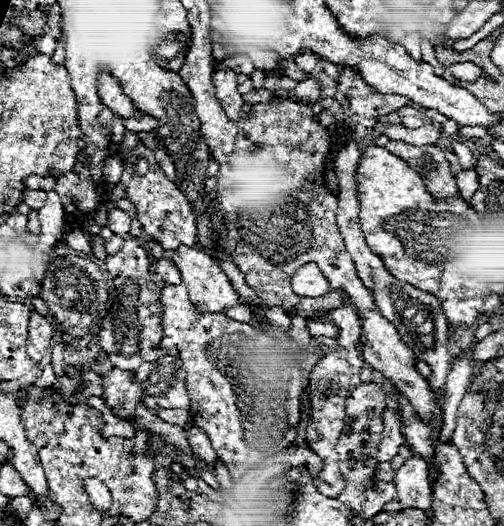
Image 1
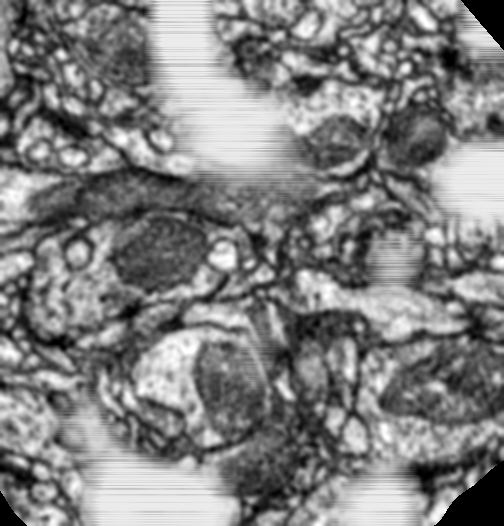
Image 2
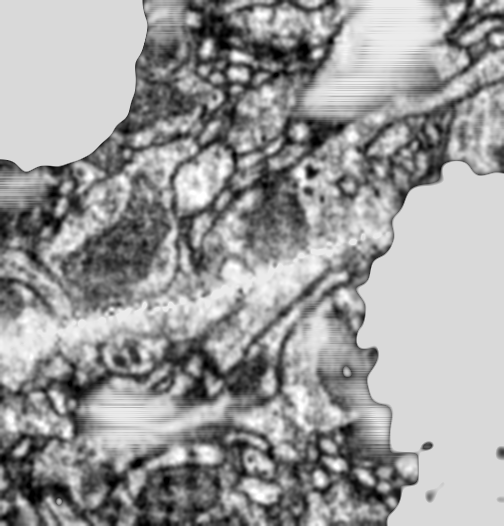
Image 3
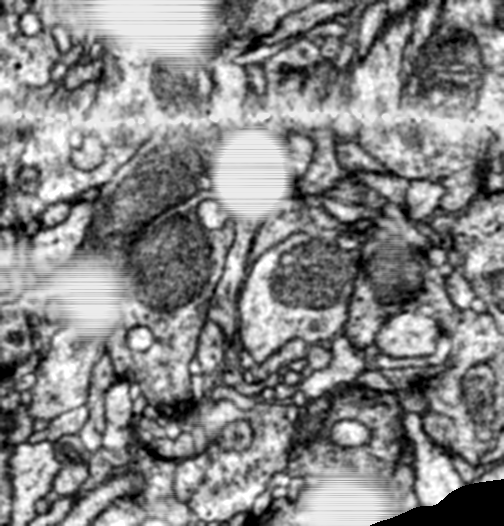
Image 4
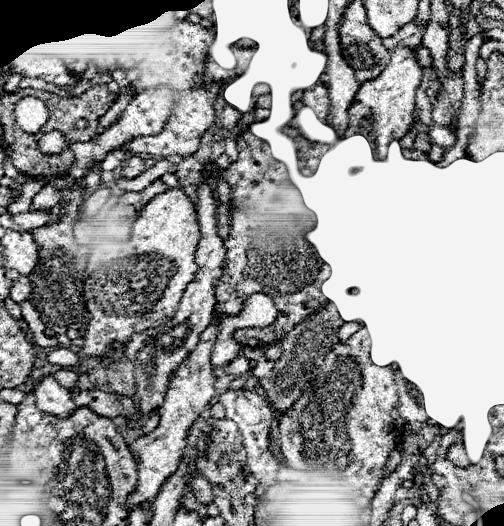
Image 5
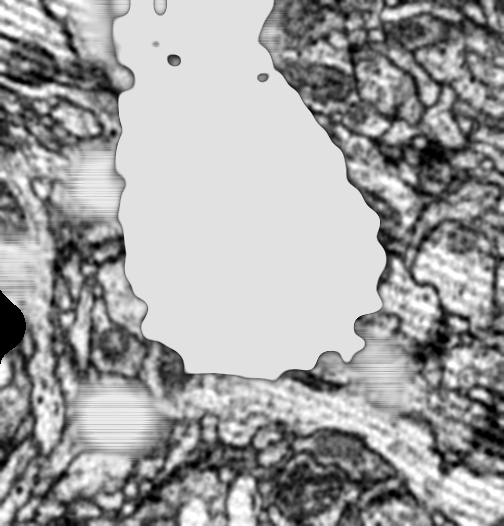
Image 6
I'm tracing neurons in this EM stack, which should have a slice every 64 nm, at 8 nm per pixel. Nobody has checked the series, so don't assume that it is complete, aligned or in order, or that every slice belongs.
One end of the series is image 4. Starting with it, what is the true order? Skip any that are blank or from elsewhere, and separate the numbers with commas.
4, 2, 5, 1, 3, 6

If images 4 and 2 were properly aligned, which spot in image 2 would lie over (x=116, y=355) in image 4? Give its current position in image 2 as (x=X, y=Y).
(x=55, y=238)

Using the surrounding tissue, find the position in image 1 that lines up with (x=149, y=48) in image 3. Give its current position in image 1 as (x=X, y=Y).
(x=69, y=301)

